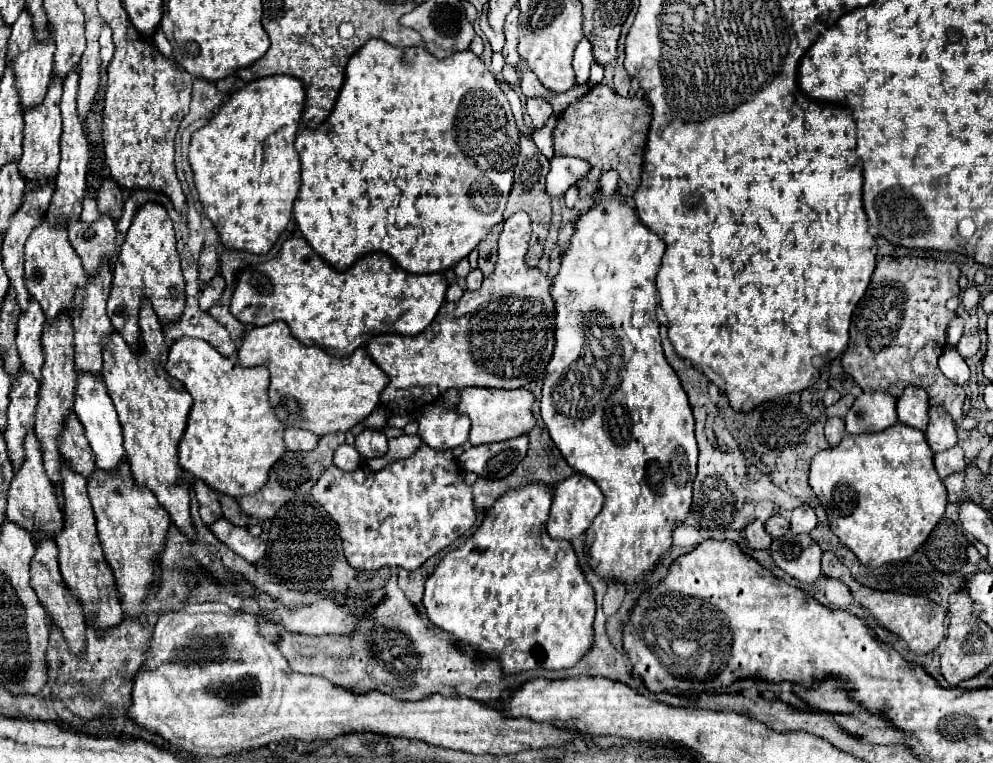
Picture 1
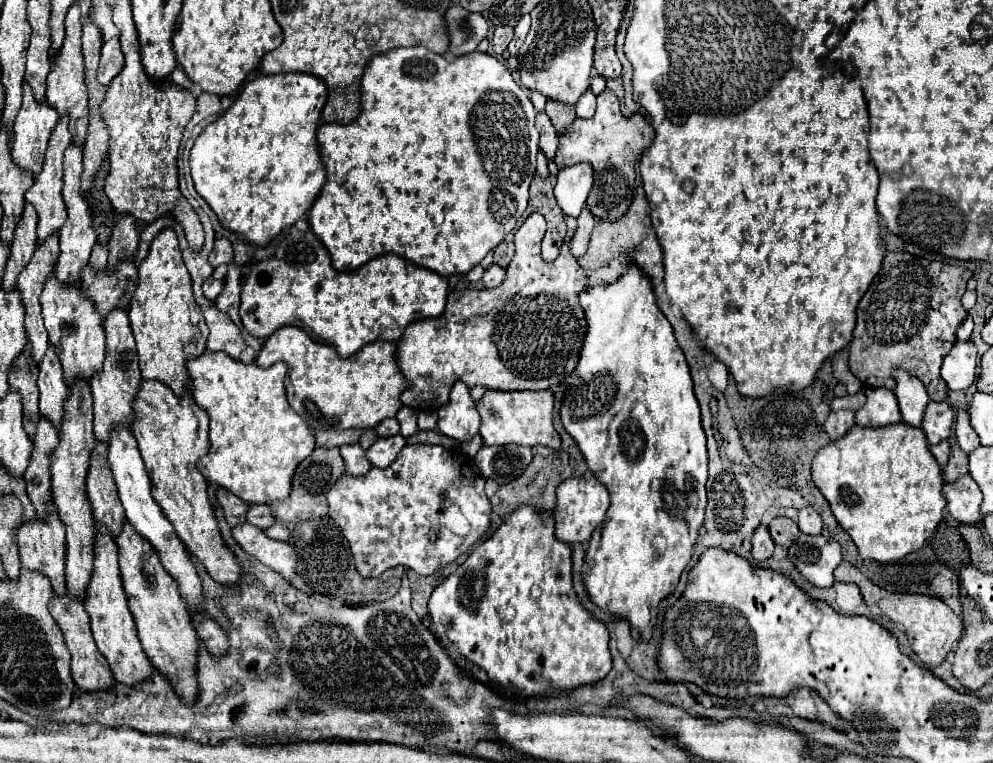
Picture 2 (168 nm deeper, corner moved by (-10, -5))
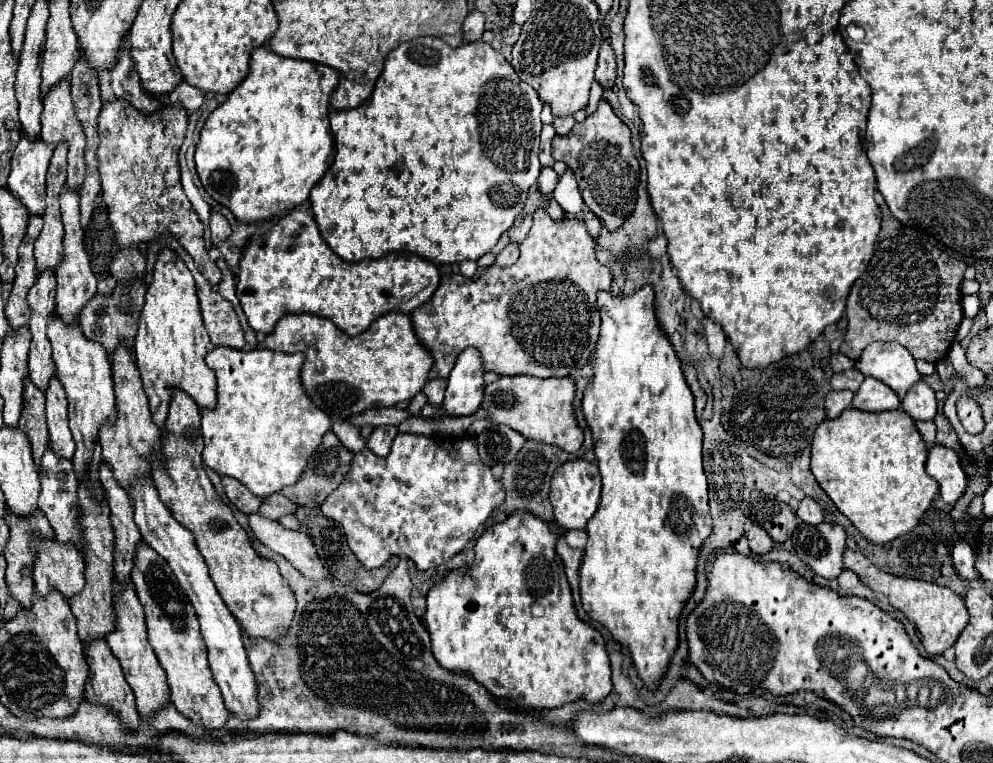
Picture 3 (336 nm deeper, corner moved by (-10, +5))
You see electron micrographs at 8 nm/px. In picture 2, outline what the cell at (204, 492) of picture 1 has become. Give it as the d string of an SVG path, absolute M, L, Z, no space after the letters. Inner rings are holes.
M218 488L216 498L218 498L218 504L220 504L222 510L224 510L224 518L226 518L226 522L230 524L230 528L246 522L248 504L246 504L244 500L240 500L238 496L234 496L232 492L228 492L228 490L224 490L224 488Z

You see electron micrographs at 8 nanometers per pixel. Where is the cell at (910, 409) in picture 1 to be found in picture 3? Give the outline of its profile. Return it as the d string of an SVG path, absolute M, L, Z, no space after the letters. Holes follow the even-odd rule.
M874 342L862 350L854 368L890 386L900 398L922 378L912 354L896 342Z

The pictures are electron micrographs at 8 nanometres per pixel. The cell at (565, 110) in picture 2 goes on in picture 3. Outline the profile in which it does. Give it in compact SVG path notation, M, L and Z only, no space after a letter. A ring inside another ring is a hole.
M566 116L566 118L556 118L554 120L554 128L558 136L566 136L574 126L574 116Z

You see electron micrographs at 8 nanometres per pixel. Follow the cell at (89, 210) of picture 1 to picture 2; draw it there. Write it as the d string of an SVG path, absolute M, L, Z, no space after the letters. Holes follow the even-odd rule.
M96 244L96 246L92 248L90 264L92 264L96 270L100 270L100 268L106 266L106 262L108 262L108 246L106 246L106 244Z

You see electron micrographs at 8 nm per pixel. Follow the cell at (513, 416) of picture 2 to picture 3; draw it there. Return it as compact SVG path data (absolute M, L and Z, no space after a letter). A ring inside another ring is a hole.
M502 376L498 382L484 388L484 402L492 416L492 422L506 424L520 432L524 438L532 438L544 444L554 444L566 452L576 452L582 446L584 432L578 426L574 414L574 394L576 384L572 378L534 378L534 376Z

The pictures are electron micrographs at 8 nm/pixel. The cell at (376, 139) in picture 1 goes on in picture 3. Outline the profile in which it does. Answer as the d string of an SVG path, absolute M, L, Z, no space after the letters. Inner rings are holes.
M418 36L410 42L400 44L388 54L384 62L384 70L374 86L374 92L362 106L352 110L330 112L330 128L336 140L336 156L334 156L332 168L326 170L326 174L310 194L312 212L322 238L346 262L380 258L380 256L386 256L386 252L412 252L434 264L478 260L480 256L490 252L496 240L514 224L516 216L520 214L526 202L526 194L530 186L536 184L538 180L538 174L542 168L538 162L538 144L540 144L540 130L542 130L540 112L542 112L542 102L538 100L536 90L530 84L522 82L514 72L514 68L504 60L504 56L486 42L464 42L458 48L452 48L440 38Z

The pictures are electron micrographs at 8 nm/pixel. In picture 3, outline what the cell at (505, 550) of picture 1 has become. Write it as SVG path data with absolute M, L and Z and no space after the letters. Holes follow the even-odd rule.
M514 512L512 516L508 516L504 522L490 526L476 542L476 550L474 550L474 560L460 568L450 572L440 584L436 584L428 596L426 596L426 614L424 614L424 626L432 638L432 654L436 658L436 662L444 668L450 670L454 674L466 674L470 678L474 678L478 684L482 684L496 700L512 700L516 702L520 708L524 710L554 710L560 708L568 702L576 702L576 700L584 700L588 704L600 704L612 690L612 682L610 682L610 660L604 648L604 638L600 636L600 632L596 632L592 626L588 626L586 622L582 622L576 616L576 608L572 602L572 594L570 594L570 586L568 580L564 576L564 564L556 554L556 534L550 530L550 526L544 520L538 520L534 514L530 512Z

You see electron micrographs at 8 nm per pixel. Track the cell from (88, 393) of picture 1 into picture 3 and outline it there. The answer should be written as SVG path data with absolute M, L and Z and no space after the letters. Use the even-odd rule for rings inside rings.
M136 478L134 480L134 488L132 488L132 504L134 504L134 520L136 526L142 532L144 542L154 548L172 568L172 572L176 574L180 586L184 588L186 596L190 598L198 620L200 620L200 628L208 646L208 660L210 660L210 670L214 674L214 680L222 692L222 700L228 708L228 712L232 716L236 716L238 720L250 720L256 718L260 714L260 702L258 702L258 684L254 678L254 672L250 670L248 664L248 656L244 650L244 642L242 642L242 630L236 624L236 618L230 614L230 610L226 608L224 600L220 598L216 584L212 582L206 562L200 556L194 538L190 534L190 530L186 530L184 526L180 526L174 516L170 514L170 510L164 506L164 502L158 498L158 492L152 484L150 478Z

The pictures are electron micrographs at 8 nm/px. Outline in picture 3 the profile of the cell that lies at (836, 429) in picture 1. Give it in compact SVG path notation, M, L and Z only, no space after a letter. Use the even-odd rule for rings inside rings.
M830 390L830 394L826 396L824 408L826 408L826 418L836 418L840 416L846 408L850 408L852 404L852 392L850 390Z

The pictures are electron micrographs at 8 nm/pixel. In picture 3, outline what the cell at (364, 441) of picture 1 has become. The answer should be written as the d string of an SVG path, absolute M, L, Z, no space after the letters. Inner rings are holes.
M376 426L368 438L368 448L374 450L374 454L378 456L388 456L396 434L398 434L396 426Z

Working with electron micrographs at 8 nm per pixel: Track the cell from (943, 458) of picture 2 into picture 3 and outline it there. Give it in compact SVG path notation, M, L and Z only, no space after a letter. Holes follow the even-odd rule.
M916 422L916 428L922 434L926 446L932 446L936 442L936 426L934 426L934 422Z

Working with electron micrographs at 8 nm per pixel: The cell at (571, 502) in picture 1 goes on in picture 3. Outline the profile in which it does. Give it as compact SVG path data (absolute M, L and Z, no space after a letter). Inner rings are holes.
M572 460L572 462L562 464L554 472L554 478L550 484L550 502L552 502L554 518L558 526L562 526L564 530L584 528L588 520L594 516L594 512L598 510L600 490L602 490L602 482L600 482L600 472L596 464L586 462L586 460Z

